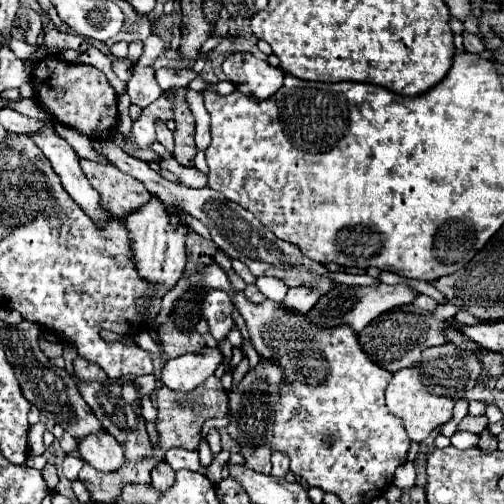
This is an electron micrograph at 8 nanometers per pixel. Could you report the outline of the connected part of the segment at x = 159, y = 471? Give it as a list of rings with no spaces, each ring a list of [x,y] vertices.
[[[160,461],[160,463],[150,471],[150,475],[152,475],[152,485],[154,485],[156,489],[164,491],[164,489],[170,489],[170,487],[172,487],[174,471],[172,471],[172,467],[170,467],[166,461]]]

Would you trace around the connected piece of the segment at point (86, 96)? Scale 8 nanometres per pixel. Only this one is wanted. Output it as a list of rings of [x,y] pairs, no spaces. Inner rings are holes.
[[[48,57],[36,63],[32,85],[36,89],[38,101],[50,111],[54,119],[60,123],[84,133],[94,135],[96,139],[106,139],[110,129],[116,127],[116,95],[110,87],[106,75],[100,69],[90,65],[74,65],[66,63],[58,57]]]

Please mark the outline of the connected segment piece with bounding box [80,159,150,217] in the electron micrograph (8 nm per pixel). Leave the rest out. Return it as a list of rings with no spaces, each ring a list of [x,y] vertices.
[[[80,159],[80,165],[92,187],[102,195],[104,207],[116,217],[126,217],[150,201],[146,187],[114,165],[102,165],[86,159]]]

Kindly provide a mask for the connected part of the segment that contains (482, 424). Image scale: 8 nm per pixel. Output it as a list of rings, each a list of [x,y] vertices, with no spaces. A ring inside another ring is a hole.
[[[466,415],[466,417],[458,423],[458,429],[460,429],[460,431],[470,431],[470,433],[476,433],[476,435],[480,435],[486,427],[488,427],[486,415],[478,415],[478,417]]]

